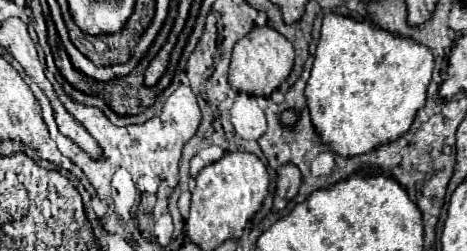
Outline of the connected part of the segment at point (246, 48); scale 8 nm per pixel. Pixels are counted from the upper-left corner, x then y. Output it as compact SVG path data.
M254 26L250 34L238 40L232 48L232 62L230 62L230 84L236 90L250 92L254 96L270 96L272 90L280 86L282 80L288 78L294 64L294 48L292 42L282 38L272 26Z

